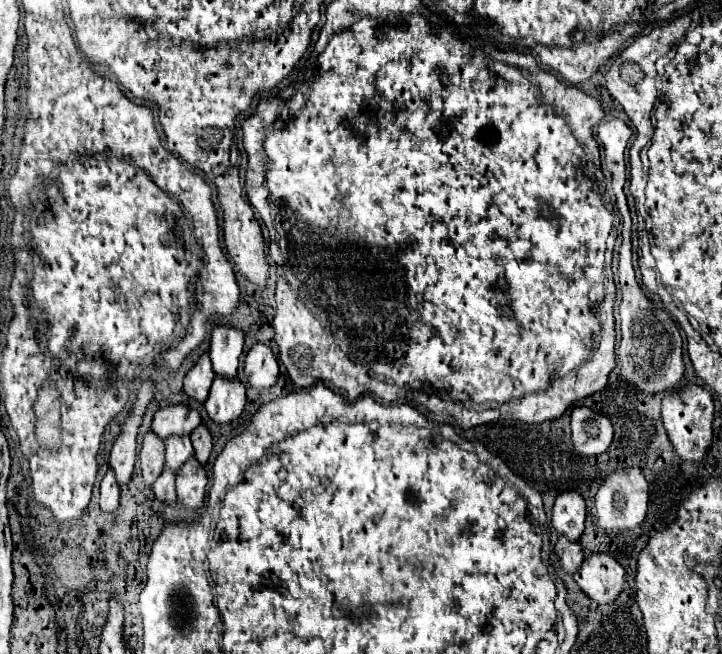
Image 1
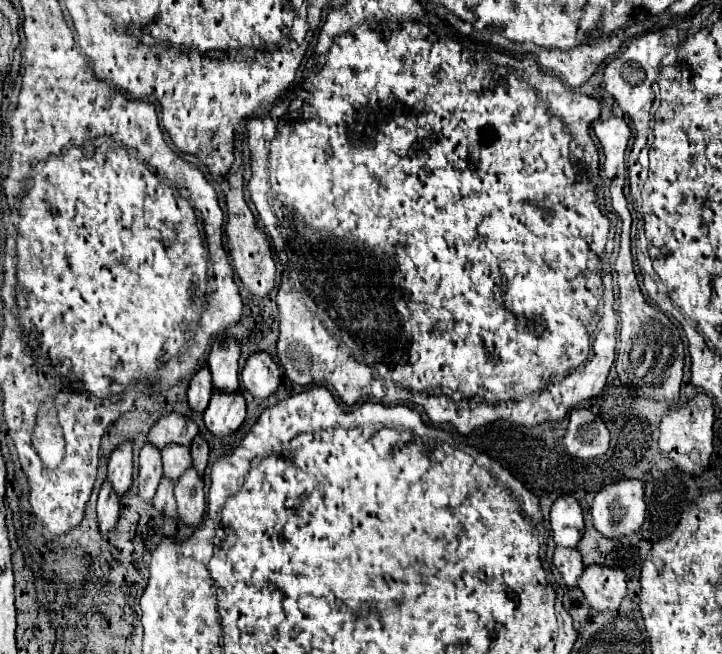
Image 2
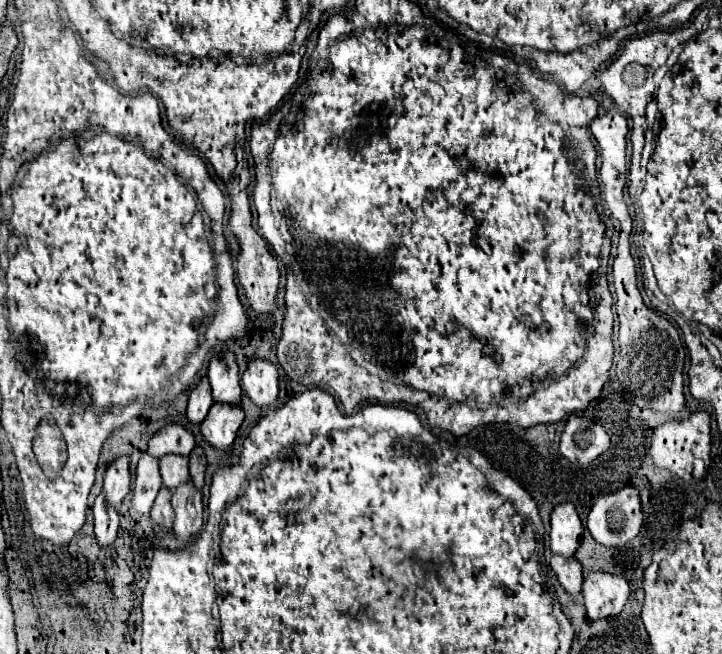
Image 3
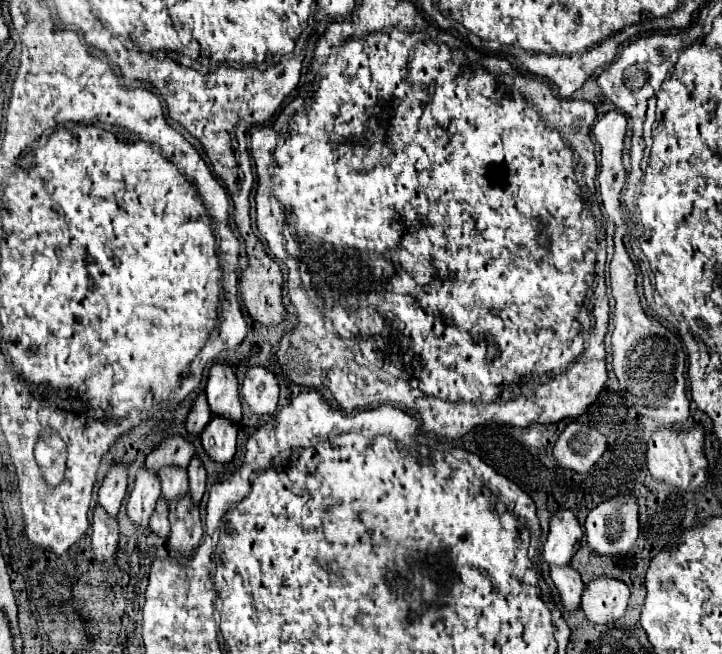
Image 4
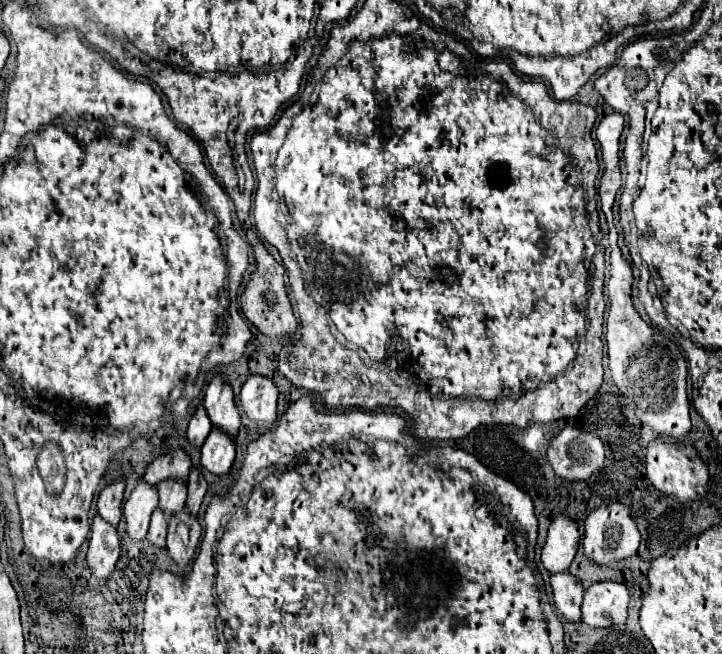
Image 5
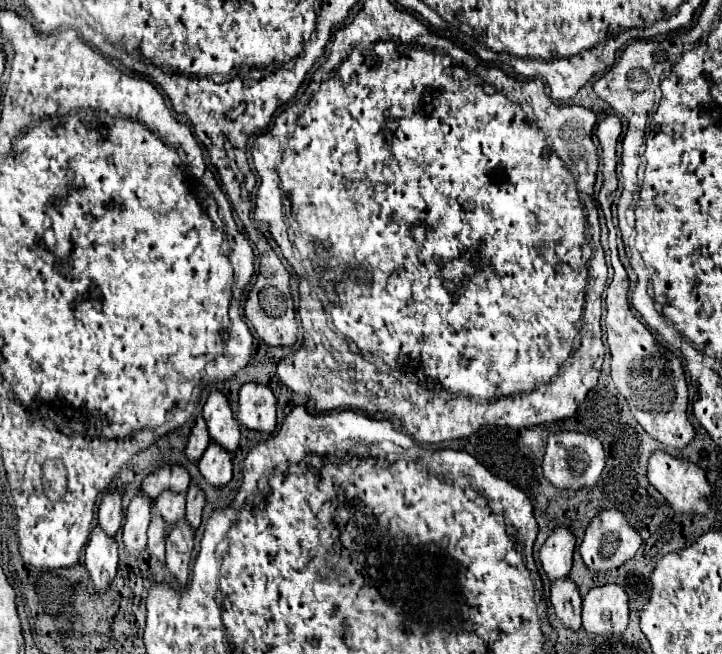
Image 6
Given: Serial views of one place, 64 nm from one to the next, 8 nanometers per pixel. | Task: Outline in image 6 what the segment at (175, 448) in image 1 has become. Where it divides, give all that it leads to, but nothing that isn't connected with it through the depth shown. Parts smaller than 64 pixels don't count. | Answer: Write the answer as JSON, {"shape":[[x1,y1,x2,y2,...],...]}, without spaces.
{"shape":[[162,492,156,500,156,512,162,514,168,526,180,522,186,516,186,496,174,492]]}

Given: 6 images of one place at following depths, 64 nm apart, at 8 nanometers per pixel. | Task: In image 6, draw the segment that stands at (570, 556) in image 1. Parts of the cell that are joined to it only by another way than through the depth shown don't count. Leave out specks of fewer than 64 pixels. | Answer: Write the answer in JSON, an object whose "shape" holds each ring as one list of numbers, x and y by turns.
{"shape":[[566,578,566,580,558,580,556,584,552,584,550,602,554,606,554,614,556,614,558,622,566,630,578,632,582,628,582,624,580,624,582,598,580,598,580,592,572,580]]}

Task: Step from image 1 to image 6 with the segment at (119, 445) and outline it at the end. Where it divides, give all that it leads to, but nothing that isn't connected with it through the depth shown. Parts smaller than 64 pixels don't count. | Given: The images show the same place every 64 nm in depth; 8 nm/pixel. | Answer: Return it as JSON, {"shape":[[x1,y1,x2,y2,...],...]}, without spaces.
{"shape":[[110,492,102,498,100,508,98,508,98,526,114,538,116,524,120,524,122,520,122,506,120,506,120,494,118,492]]}

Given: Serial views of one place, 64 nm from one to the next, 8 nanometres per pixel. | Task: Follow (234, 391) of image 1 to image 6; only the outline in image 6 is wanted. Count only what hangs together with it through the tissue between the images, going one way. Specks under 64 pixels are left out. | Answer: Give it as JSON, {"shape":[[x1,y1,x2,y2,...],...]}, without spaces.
{"shape":[[210,442,204,456,198,462,200,474,214,488,224,488,232,480,232,456,224,452,218,444]]}

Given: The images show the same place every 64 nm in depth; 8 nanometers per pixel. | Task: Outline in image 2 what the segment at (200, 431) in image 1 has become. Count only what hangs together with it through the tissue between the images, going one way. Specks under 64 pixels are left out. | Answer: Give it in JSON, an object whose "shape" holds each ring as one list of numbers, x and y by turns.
{"shape":[[196,436,190,446,190,452,192,452,192,466,196,468,198,474,204,474,206,460,208,460,208,444,200,436]]}

